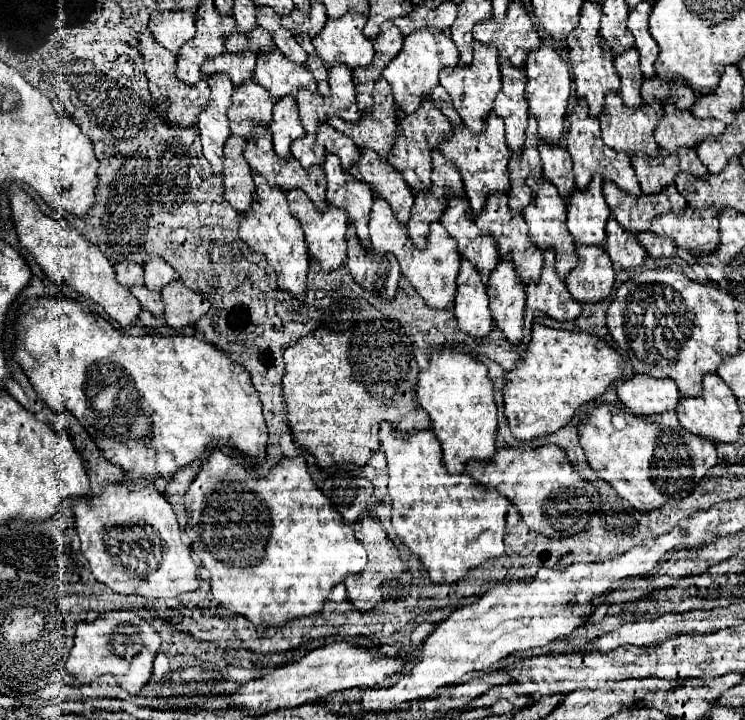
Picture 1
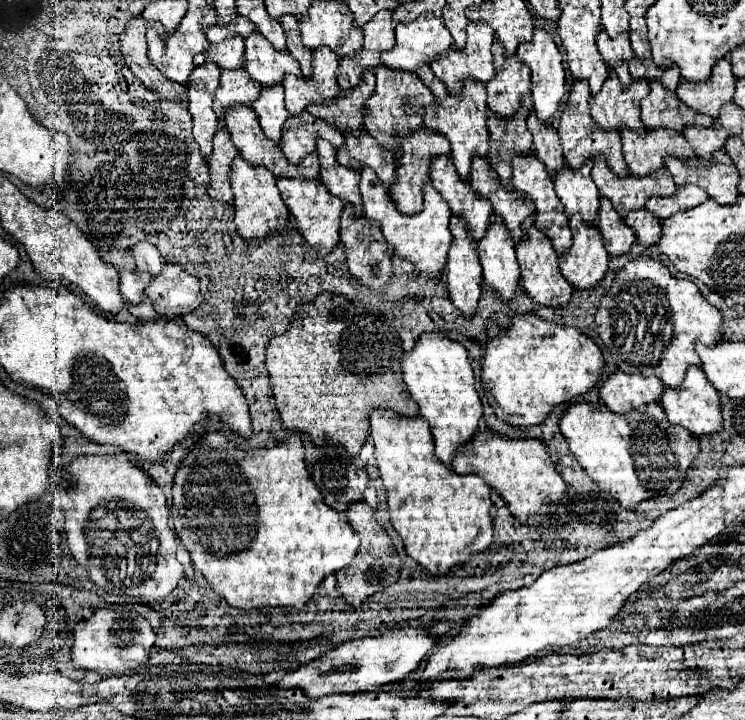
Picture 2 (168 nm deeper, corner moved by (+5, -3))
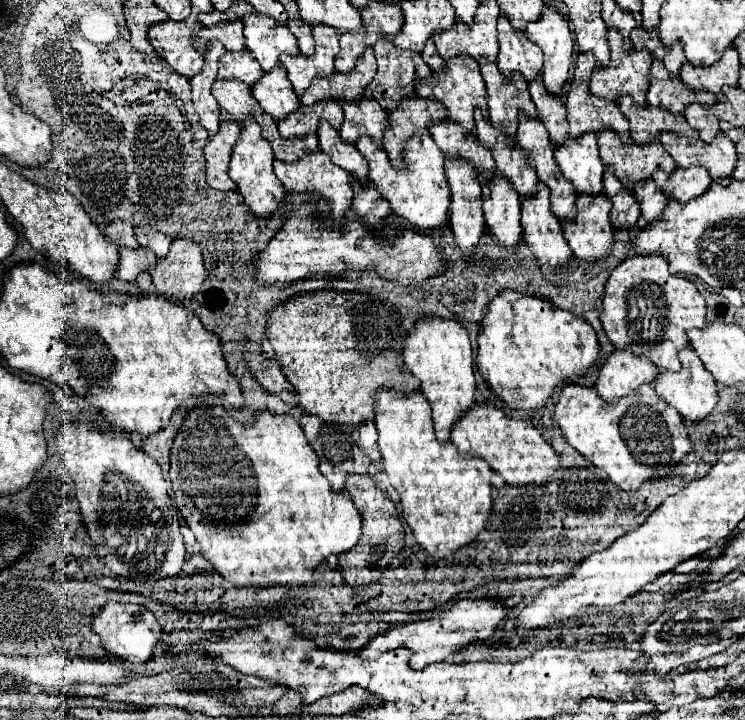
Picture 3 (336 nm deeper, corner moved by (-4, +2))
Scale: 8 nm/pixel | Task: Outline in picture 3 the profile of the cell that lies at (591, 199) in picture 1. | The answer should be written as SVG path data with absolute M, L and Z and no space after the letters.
M584 133L584 137L568 139L554 149L554 159L560 165L564 177L574 185L576 193L600 195L604 165L598 157L596 133Z

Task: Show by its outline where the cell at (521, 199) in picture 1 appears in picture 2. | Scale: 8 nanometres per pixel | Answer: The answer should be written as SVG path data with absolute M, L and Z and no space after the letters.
M527 94L521 102L523 102L521 108L508 120L503 120L495 112L489 112L487 128L489 128L491 166L501 161L511 162L515 154L527 154L531 150L533 138L525 126L525 120L531 112L531 96Z

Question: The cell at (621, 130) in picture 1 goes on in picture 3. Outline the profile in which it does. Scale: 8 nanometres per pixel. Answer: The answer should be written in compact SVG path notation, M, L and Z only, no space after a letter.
M616 29L608 31L608 41L610 41L610 51L612 51L612 59L608 67L600 67L592 73L590 79L590 91L600 97L600 99L608 99L608 101L620 101L620 97L632 97L632 101L636 101L636 105L644 107L646 105L646 93L648 93L648 85L650 85L650 65L652 65L652 55L642 49L642 51L624 51L622 49L622 35L616 33Z

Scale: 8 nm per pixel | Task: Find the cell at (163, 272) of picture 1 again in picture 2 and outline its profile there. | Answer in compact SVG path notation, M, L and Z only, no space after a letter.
M139 242L133 246L131 252L137 262L137 270L147 270L151 274L159 274L159 270L163 268L163 258L161 258L157 246L153 246L149 242Z

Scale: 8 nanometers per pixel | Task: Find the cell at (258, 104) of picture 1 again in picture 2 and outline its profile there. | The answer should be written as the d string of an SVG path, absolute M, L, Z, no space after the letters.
M243 68L223 70L219 78L219 86L215 90L213 110L217 118L223 120L221 110L229 108L231 104L251 104L255 102L255 98L259 98L259 92L261 92L261 84L255 82Z

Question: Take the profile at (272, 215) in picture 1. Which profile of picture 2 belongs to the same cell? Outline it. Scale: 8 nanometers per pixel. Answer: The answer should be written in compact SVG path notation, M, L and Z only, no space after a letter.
M235 156L231 162L231 176L229 176L231 188L233 188L233 206L235 206L235 226L237 232L245 240L253 238L265 238L269 234L279 234L289 218L289 210L281 200L279 188L275 184L273 172L269 172L265 166L253 166L241 156Z

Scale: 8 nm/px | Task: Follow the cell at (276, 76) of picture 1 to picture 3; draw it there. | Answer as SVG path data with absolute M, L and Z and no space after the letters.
M248 15L242 19L246 49L254 53L262 71L272 71L280 63L280 55L296 55L300 53L296 45L296 37L292 37L290 29L278 25L272 17L266 15Z

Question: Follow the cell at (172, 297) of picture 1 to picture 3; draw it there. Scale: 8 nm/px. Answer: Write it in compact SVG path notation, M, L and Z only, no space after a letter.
M178 239L170 245L170 253L158 259L156 267L150 269L150 275L160 295L182 301L202 289L208 271L204 269L200 247L192 241Z

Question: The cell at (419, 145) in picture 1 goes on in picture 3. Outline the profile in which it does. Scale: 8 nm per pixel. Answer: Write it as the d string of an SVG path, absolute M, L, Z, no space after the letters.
M378 41L374 45L374 55L376 55L376 61L378 61L378 73L374 77L374 81L366 87L364 91L364 97L366 99L374 99L380 103L380 107L384 111L394 111L400 101L408 99L408 97L414 97L416 95L416 89L414 85L422 79L428 79L432 77L432 69L422 61L420 53L414 53L414 51L404 51L404 49L396 49L390 41Z

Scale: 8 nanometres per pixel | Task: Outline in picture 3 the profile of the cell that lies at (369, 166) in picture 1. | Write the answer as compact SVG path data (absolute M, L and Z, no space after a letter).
M360 99L358 105L342 101L342 109L344 109L344 123L340 127L342 141L356 145L358 137L368 135L382 149L384 131L388 129L388 117L384 109L380 109L380 105L376 105L376 101L370 99Z

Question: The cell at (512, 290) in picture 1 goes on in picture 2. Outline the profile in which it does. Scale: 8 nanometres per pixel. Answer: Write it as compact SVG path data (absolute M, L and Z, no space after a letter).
M491 214L487 234L477 242L483 280L495 288L501 300L509 302L519 284L519 264L515 258L515 242L497 214Z

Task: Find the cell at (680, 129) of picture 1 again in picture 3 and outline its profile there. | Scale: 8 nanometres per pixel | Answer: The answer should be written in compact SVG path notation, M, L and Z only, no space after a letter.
M654 59L652 63L652 81L646 97L648 105L668 109L670 113L682 113L692 103L700 103L704 107L712 107L718 103L712 93L688 89L678 75L666 71L660 59Z

